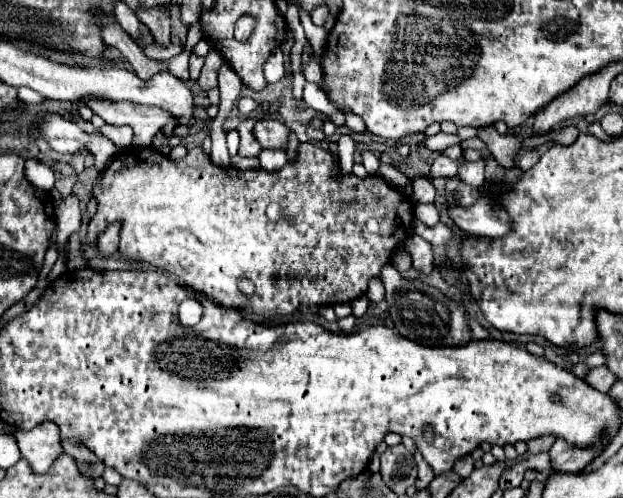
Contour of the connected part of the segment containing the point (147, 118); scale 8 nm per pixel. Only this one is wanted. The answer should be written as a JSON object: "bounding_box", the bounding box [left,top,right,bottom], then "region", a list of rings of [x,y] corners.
{"bounding_box":[87,100,177,148],"region":[[[105,100],[103,102],[87,102],[87,106],[97,114],[101,116],[107,124],[111,126],[131,126],[135,136],[133,136],[133,146],[135,148],[147,148],[149,142],[153,140],[153,136],[163,130],[163,126],[167,122],[177,122],[177,118],[161,108],[147,108],[147,106],[139,106],[139,104],[131,104],[131,102],[109,102]]]}

